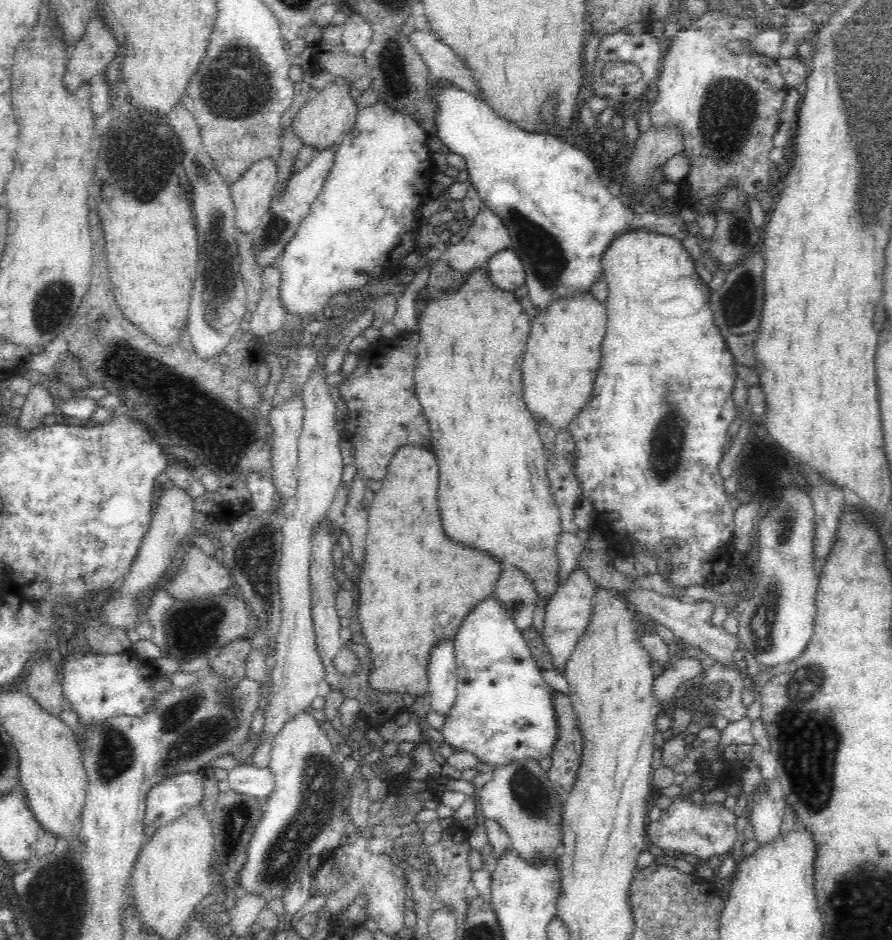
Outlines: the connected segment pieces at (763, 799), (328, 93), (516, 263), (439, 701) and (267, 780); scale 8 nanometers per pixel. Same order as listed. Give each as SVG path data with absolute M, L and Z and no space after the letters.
M762 786L760 800L748 815L752 824L752 832L755 833L755 839L760 846L771 843L779 835L783 813L787 805L783 798L770 800L768 791L768 787Z
M340 77L329 85L318 85L316 100L309 100L296 114L291 123L292 131L302 141L302 146L314 147L321 151L338 146L353 129L358 114L354 98L348 93L351 82Z
M509 247L496 252L487 262L486 275L498 289L513 292L522 284L525 284L524 269L516 252Z
M446 639L433 646L428 664L429 696L432 711L447 714L457 698L457 667L455 641Z
M242 764L228 771L230 790L251 798L268 798L274 789L274 775L269 767Z

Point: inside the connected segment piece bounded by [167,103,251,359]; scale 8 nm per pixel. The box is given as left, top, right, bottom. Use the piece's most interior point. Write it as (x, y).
(219, 303)

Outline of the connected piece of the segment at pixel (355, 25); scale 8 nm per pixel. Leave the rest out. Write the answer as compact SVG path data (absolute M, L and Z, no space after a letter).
M354 12L346 17L342 24L342 47L348 55L363 56L363 52L372 42L373 30L371 24Z

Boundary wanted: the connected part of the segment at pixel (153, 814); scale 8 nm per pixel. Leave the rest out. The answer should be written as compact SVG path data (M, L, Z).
M178 772L150 786L146 796L144 835L148 841L164 825L198 808L205 795L204 772Z

